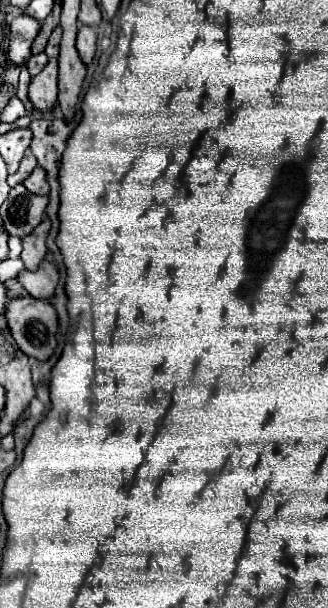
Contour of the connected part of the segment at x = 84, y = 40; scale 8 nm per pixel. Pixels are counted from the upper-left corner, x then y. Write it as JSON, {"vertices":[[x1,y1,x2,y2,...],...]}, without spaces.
{"vertices":[[83,24,77,32,77,50,79,50,79,56,85,64,89,64,93,54,95,54,95,40,97,40,95,28]]}

